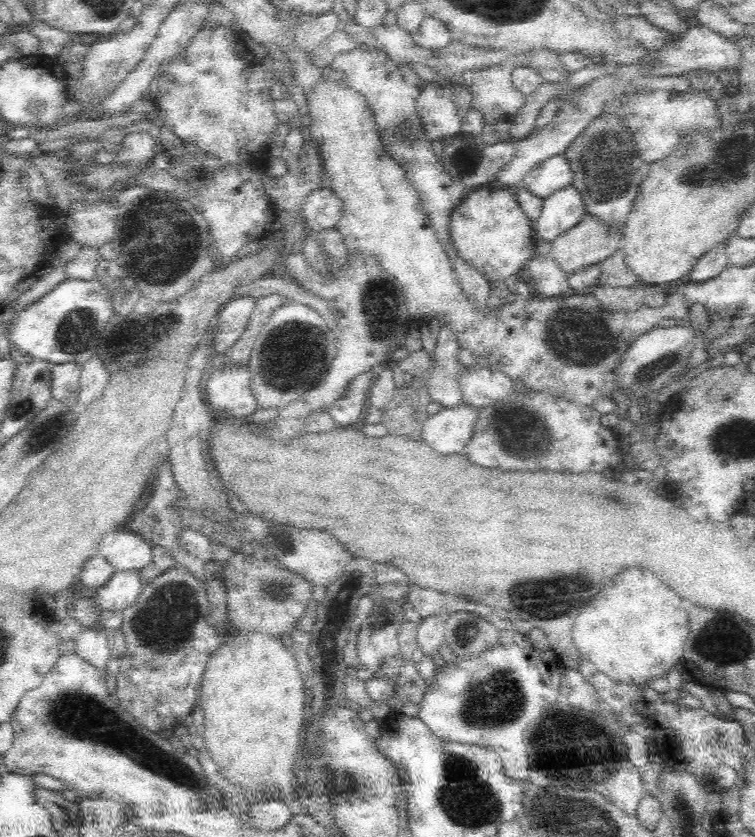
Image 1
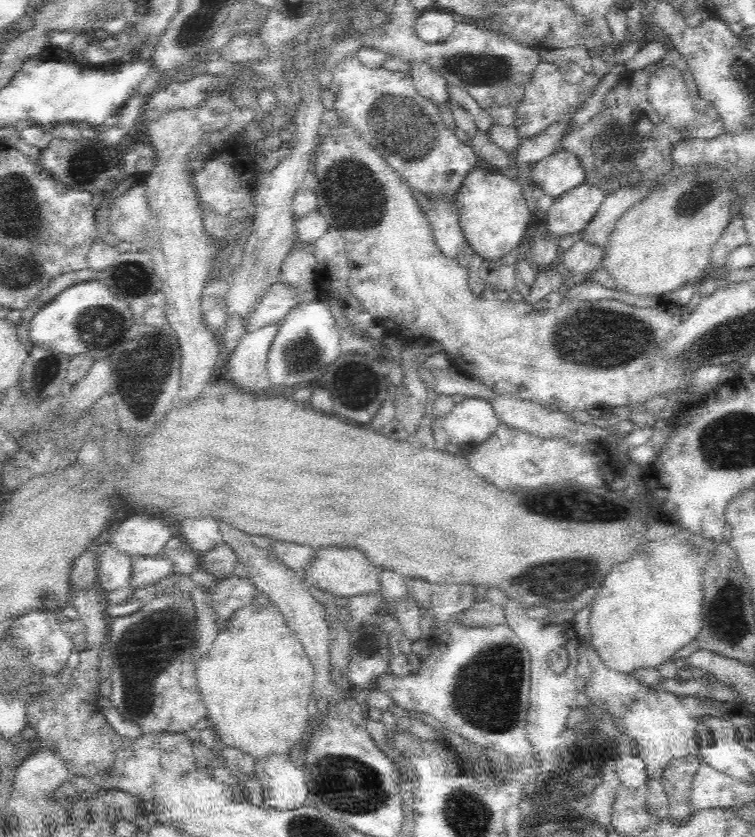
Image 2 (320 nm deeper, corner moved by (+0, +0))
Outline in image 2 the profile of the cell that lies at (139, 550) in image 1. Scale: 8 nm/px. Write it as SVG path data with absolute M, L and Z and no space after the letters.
M140 514L126 518L111 530L109 545L131 557L153 557L175 535L175 530L157 514Z

